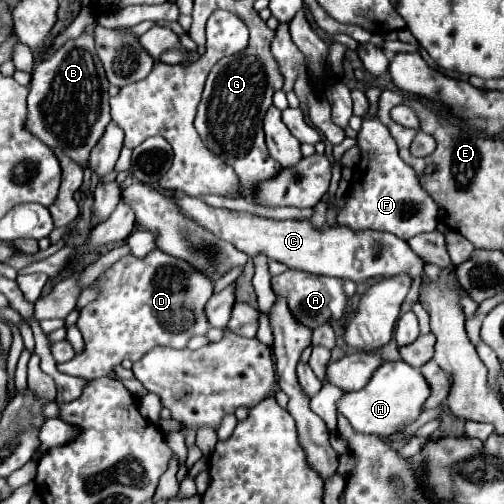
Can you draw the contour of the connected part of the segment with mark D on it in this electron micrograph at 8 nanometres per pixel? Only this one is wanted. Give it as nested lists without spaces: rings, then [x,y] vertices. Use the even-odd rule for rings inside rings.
[[[160,250],[144,258],[124,256],[100,278],[100,298],[80,310],[78,330],[84,336],[84,352],[66,364],[58,364],[62,374],[94,380],[114,372],[122,360],[138,362],[150,348],[186,348],[188,340],[206,334],[208,322],[204,306],[214,292],[214,284],[184,260],[174,260]]]

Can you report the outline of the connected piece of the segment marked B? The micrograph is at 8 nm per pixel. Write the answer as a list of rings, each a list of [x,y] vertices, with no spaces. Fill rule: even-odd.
[[[94,24],[88,26],[80,38],[68,40],[54,56],[34,68],[28,94],[28,130],[36,134],[46,146],[62,148],[66,156],[78,164],[88,162],[90,150],[102,138],[110,124],[108,86],[102,62],[94,48]]]

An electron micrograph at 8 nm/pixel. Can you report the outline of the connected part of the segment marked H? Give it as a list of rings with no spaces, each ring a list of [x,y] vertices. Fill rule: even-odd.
[[[404,360],[398,362],[384,362],[370,382],[356,392],[348,392],[338,402],[338,412],[344,414],[352,428],[358,432],[392,436],[398,430],[404,430],[408,424],[418,420],[426,398],[430,396],[430,384],[422,376],[420,370],[412,368]]]

